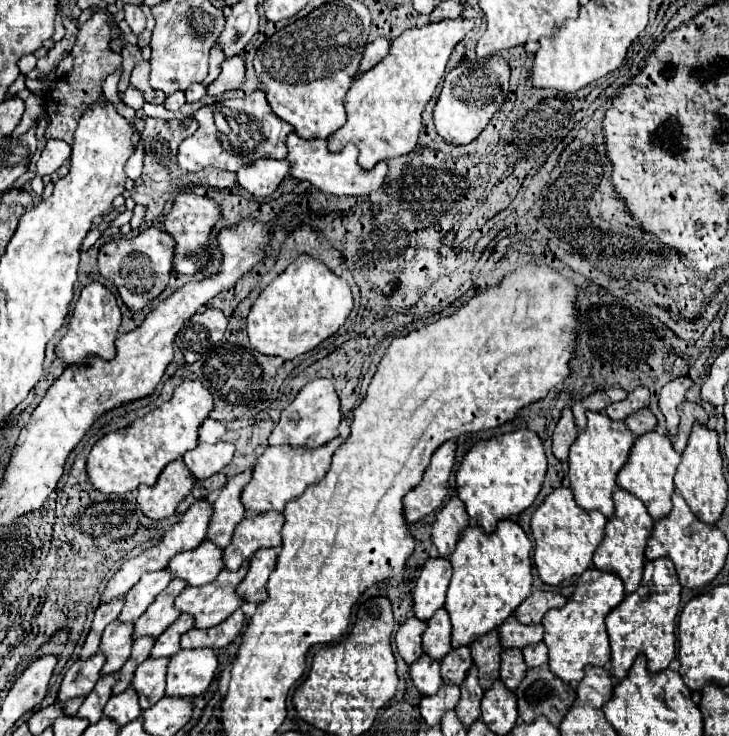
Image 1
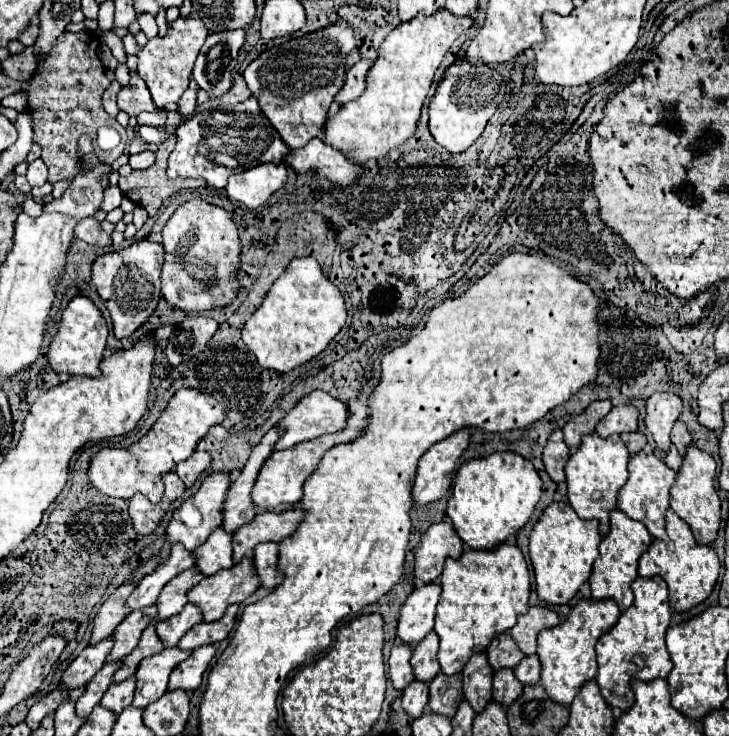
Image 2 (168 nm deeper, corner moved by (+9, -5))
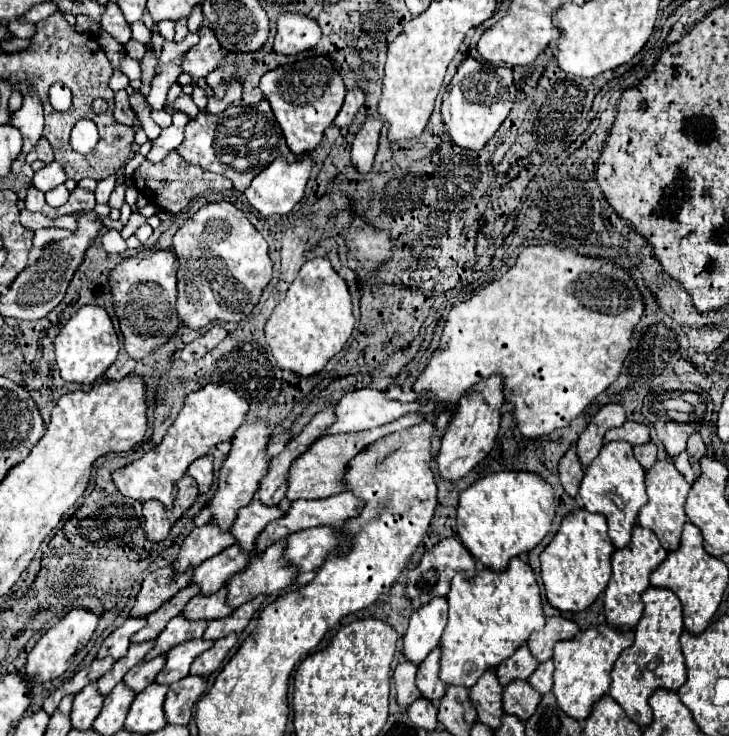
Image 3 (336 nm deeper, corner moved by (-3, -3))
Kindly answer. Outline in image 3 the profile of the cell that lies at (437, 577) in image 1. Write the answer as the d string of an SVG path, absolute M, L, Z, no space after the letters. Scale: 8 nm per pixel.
M434 598L430 604L420 606L408 624L408 632L404 634L402 654L412 664L420 664L440 642L440 636L446 626L448 602L446 598Z

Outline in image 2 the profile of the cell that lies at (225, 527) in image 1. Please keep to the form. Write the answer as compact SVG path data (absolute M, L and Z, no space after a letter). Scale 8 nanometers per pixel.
M270 428L270 432L264 434L264 438L252 450L252 454L250 454L246 466L242 468L242 472L238 474L238 478L230 484L230 488L226 492L224 508L222 508L222 518L224 518L222 528L226 532L234 532L236 528L248 524L254 518L256 508L250 502L250 490L254 486L254 480L258 476L262 462L272 454L272 446L278 438L280 438L280 430Z

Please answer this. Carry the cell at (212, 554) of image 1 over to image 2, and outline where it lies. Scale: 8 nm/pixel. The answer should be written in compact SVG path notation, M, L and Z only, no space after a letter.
M218 526L210 538L194 552L194 568L204 576L212 576L222 568L232 568L232 534Z

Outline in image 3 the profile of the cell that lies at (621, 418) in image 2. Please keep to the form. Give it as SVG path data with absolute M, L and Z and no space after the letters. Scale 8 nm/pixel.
M624 422L624 426L608 430L606 442L614 442L614 440L624 440L624 442L628 442L632 446L642 446L642 444L646 444L650 440L648 426L638 424L638 422Z

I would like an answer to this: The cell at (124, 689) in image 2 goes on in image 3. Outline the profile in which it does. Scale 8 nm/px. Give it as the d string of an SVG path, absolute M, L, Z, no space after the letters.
M158 656L152 658L148 662L140 662L136 664L132 670L128 670L128 674L124 676L124 682L136 692L140 694L150 682L154 682L154 678L158 676L158 672L164 668L166 664L166 656Z

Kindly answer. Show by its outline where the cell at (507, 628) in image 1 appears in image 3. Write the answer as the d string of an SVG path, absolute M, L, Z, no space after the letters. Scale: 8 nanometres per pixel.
M522 646L514 652L514 656L510 656L506 662L502 662L496 670L498 682L502 686L510 684L512 680L528 680L530 674L536 670L538 662L536 658L530 654L528 646Z

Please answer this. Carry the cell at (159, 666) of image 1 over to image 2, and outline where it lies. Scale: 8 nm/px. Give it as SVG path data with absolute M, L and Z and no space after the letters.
M166 648L160 654L144 658L136 670L136 696L132 706L146 708L156 702L168 690L170 672L188 656L190 652L180 648Z

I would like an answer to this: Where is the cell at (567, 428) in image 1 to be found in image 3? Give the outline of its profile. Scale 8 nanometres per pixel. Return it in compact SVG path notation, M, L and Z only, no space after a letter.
M574 446L560 460L558 472L560 472L560 482L562 482L564 490L574 498L578 494L578 488L580 488L580 482L582 482L582 476L584 476L584 468L578 462Z

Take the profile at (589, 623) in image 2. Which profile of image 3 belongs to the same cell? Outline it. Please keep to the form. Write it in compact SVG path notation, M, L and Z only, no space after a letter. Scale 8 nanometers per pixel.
M608 624L594 626L586 632L578 632L576 638L558 642L554 646L554 696L558 700L558 706L576 720L586 720L592 712L592 706L608 694L610 688L610 672L614 666L614 660L620 656L622 650L632 646L634 632L618 632Z

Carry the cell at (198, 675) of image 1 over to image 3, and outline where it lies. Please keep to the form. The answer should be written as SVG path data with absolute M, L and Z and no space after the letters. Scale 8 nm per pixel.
M228 634L220 640L216 640L210 650L200 654L200 658L196 658L192 662L190 672L198 674L198 676L210 676L212 672L216 672L220 668L220 664L224 662L224 658L228 656L228 652L234 648L236 642L238 642L238 634Z

